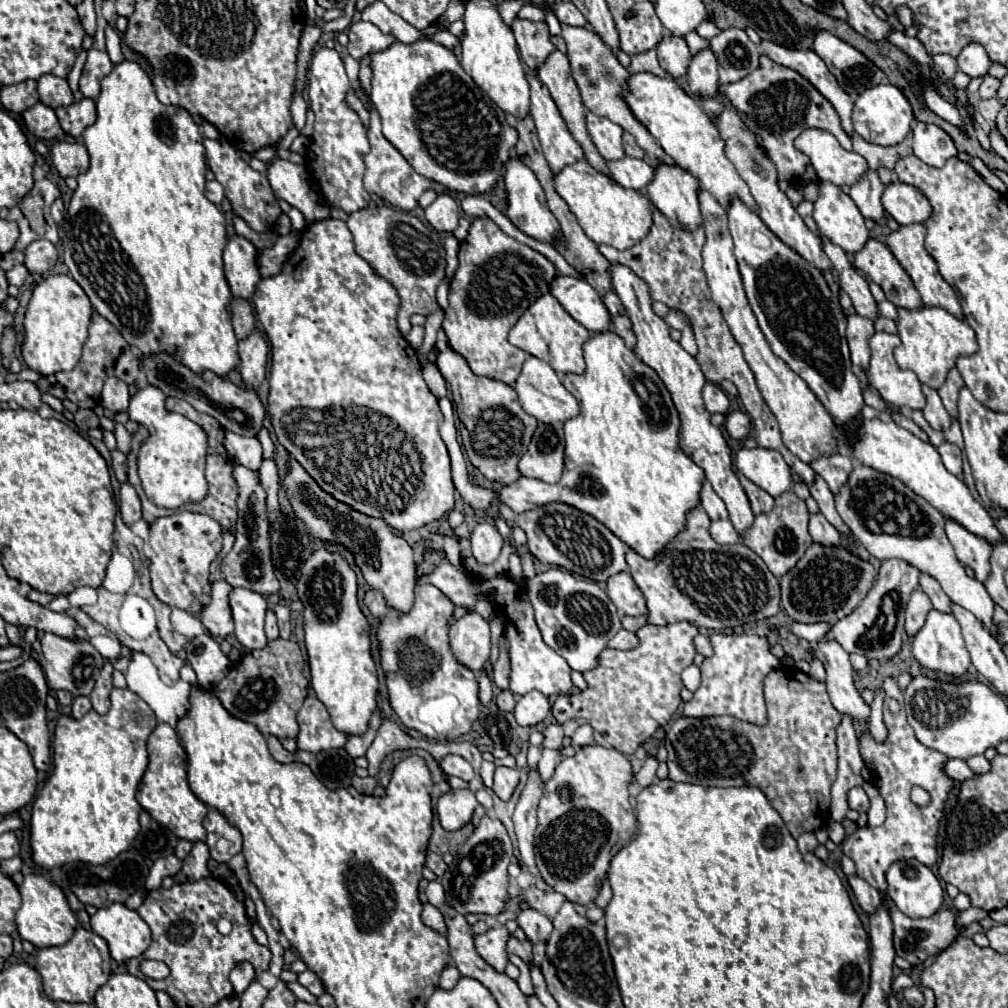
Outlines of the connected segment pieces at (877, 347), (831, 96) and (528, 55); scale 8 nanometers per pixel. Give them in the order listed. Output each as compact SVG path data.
M874 333L870 339L870 349L872 349L872 357L870 357L870 365L868 365L868 381L870 387L874 387L882 399L894 407L908 407L908 409L922 409L926 397L920 391L920 381L916 377L916 373L912 371L904 371L896 365L894 361L894 349L896 345L900 345L900 337L898 335L890 335L890 333Z
M762 41L762 51L776 63L790 67L794 71L798 71L802 77L806 77L836 109L836 113L840 115L842 121L842 129L852 135L852 99L848 93L844 93L844 89L840 89L836 77L832 77L832 73L828 71L828 67L824 65L824 61L820 61L820 57L814 51L798 51L798 49L786 49L780 47L776 43L770 41Z
M514 19L512 31L516 37L520 57L532 71L536 71L540 65L544 65L548 55L556 51L556 45L550 41L546 23Z

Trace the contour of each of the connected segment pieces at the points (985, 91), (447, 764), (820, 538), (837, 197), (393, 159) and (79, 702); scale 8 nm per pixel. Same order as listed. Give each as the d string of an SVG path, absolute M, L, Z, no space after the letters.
M986 75L984 81L982 81L982 85L980 85L980 89L978 89L978 93L980 93L982 99L990 99L990 97L996 95L996 89L998 89L998 87L1000 87L1000 81L998 81L996 77Z
M446 755L442 761L440 761L440 767L448 773L448 775L456 775L464 781L470 781L474 777L474 771L470 767L470 763L466 759L462 759L460 755Z
M822 513L810 515L810 535L814 543L820 543L820 545L842 545L840 533L826 521Z
M820 181L820 197L814 203L814 221L822 237L842 247L848 255L860 251L868 241L864 217L840 187Z
M376 109L370 111L370 127L368 127L368 139L370 139L370 153L366 155L366 175L364 175L364 187L370 193L380 195L382 199L386 199L388 203L392 203L396 209L404 209L404 211L412 211L414 207L418 207L418 199L420 195L432 187L432 181L418 175L410 163L402 157L402 153L382 135L380 129L380 115L376 113Z
M76 697L74 699L74 703L72 703L72 717L74 719L80 719L80 717L84 717L88 711L92 709L92 703L90 703L90 697Z

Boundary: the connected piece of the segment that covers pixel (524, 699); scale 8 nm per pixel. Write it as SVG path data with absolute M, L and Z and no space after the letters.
M530 691L522 695L514 707L514 717L522 727L538 725L550 711L550 701L540 691Z

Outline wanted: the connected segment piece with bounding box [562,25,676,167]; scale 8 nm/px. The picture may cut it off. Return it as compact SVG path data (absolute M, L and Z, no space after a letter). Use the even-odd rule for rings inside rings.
M562 25L562 37L566 41L568 47L568 59L572 65L572 77L582 93L582 101L584 105L594 113L594 115L602 115L608 117L610 121L618 123L622 129L626 129L628 133L632 133L636 137L636 143L644 149L646 153L646 161L652 167L658 167L662 163L666 165L676 165L672 157L668 157L664 153L664 149L656 143L656 139L648 133L648 129L634 117L634 113L628 109L628 105L624 105L624 81L628 81L630 73L620 65L620 61L612 55L610 47L594 33L588 31L584 27L570 27L570 25Z

